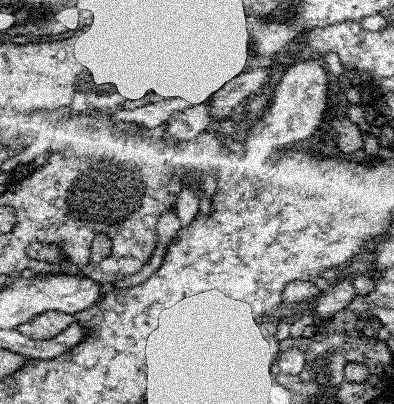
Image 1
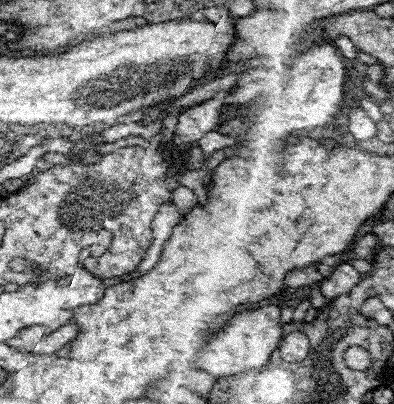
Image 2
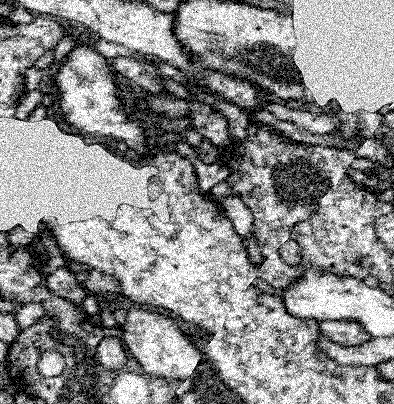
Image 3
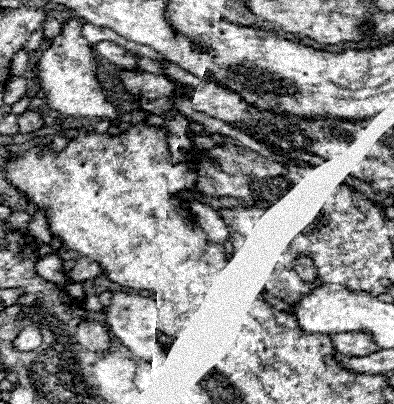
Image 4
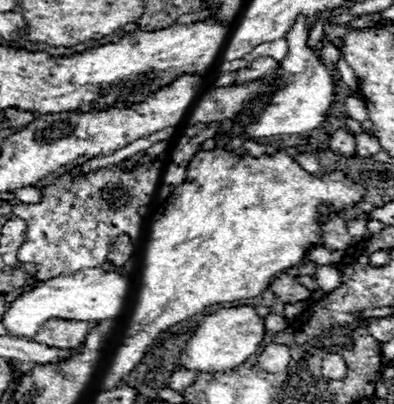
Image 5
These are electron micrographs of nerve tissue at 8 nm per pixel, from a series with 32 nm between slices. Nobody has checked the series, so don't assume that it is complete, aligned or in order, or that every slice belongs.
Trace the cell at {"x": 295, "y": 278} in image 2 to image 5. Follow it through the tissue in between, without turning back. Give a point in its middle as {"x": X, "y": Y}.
{"x": 285, "y": 287}

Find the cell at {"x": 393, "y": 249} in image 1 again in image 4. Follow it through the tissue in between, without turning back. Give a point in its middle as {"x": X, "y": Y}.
{"x": 18, "y": 222}

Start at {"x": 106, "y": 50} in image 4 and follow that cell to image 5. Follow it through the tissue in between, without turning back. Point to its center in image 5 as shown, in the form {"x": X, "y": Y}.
{"x": 261, "y": 67}

